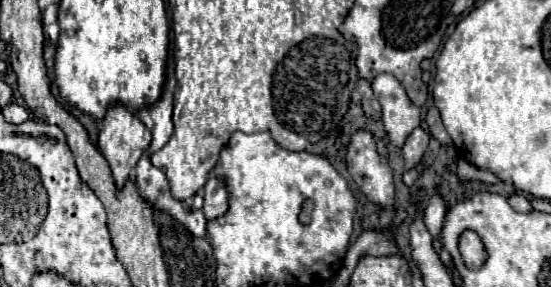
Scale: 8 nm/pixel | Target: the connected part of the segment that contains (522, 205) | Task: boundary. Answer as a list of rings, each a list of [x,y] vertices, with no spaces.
[[[510,195],[510,197],[508,197],[508,203],[510,203],[512,209],[516,209],[516,211],[520,211],[520,213],[532,211],[530,201],[528,201],[524,195]]]

